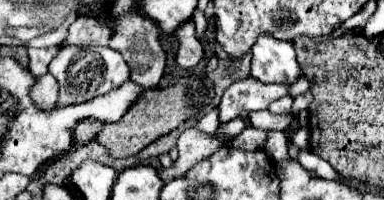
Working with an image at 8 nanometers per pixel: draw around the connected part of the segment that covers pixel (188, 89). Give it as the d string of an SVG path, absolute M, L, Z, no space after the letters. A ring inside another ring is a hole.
M171 37L165 43L165 51L167 51L167 71L165 71L165 75L163 75L163 79L161 79L161 83L157 87L159 91L149 91L149 95L141 93L141 97L127 109L127 113L119 121L103 123L99 133L95 135L95 141L101 143L107 149L109 157L123 159L123 157L137 155L141 149L145 149L147 145L151 145L159 137L175 131L185 121L189 121L197 113L201 113L205 109L205 99L207 99L207 105L211 103L211 99L213 99L213 85L209 83L209 79L201 77L201 75L195 75L193 71L191 73L183 71L177 65L177 61L175 61L177 39L175 37ZM177 79L179 79L179 83L175 83Z

